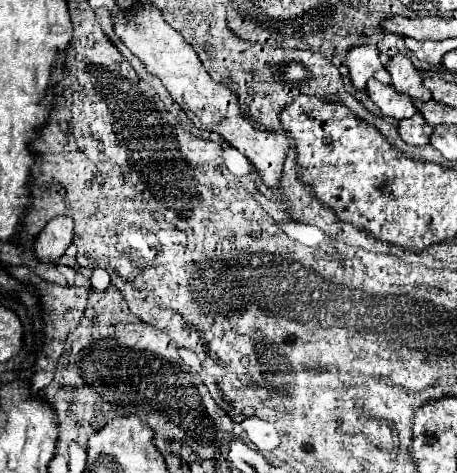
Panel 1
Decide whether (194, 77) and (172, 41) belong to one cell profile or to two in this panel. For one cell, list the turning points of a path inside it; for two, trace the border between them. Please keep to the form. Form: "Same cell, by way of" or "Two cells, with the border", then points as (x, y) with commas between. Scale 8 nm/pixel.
Same cell, by way of (178, 60)

